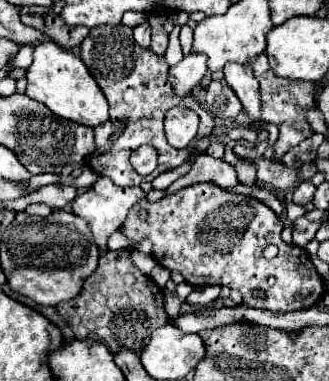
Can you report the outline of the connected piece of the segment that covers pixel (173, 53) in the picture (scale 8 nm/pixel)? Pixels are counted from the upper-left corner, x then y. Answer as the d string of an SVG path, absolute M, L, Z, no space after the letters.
M175 26L173 32L169 34L169 48L165 52L165 60L167 60L169 66L173 66L181 58L183 58L183 54L181 54L181 46L179 46L179 26Z

